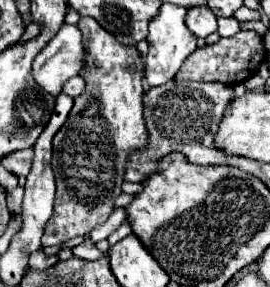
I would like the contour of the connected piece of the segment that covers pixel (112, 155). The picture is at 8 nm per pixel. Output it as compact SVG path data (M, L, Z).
M81 17L79 29L83 33L85 47L85 67L81 77L87 83L87 91L75 99L75 105L65 121L65 125L53 137L53 173L57 183L55 211L45 225L41 243L59 245L73 237L89 235L93 227L103 225L113 213L113 201L121 195L121 185L125 181L125 163L135 151L143 151L149 143L147 127L143 119L143 59L137 49L121 47L121 43L105 31L93 17Z

